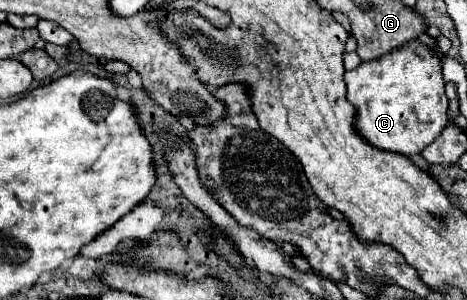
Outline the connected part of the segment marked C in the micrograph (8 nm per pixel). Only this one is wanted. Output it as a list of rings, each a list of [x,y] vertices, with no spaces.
[[[419,39],[377,57],[363,61],[359,67],[345,71],[347,99],[357,109],[355,127],[371,145],[415,155],[421,153],[447,125],[447,95],[441,75],[441,59]]]

